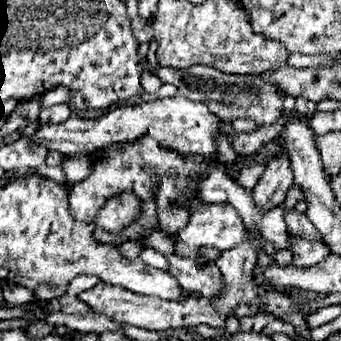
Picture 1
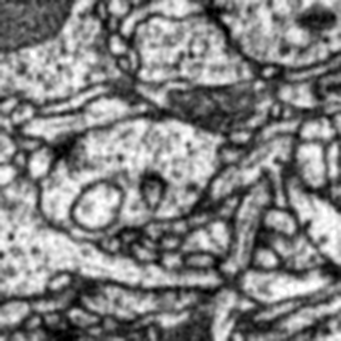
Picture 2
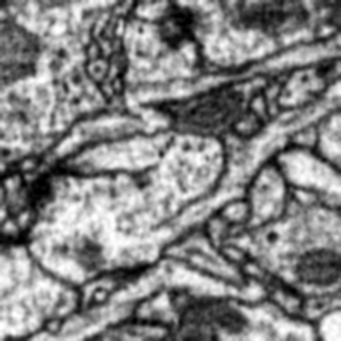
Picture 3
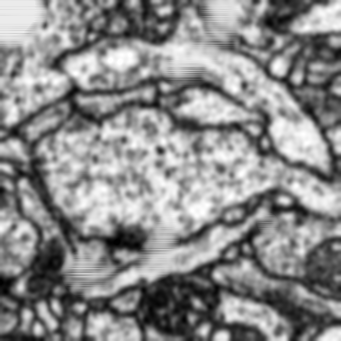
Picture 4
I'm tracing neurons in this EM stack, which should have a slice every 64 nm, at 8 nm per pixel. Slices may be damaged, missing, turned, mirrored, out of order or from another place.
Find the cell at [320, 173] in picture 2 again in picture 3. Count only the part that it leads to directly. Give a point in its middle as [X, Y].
[268, 196]

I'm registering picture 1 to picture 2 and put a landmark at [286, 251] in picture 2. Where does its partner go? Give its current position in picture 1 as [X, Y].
[293, 243]

